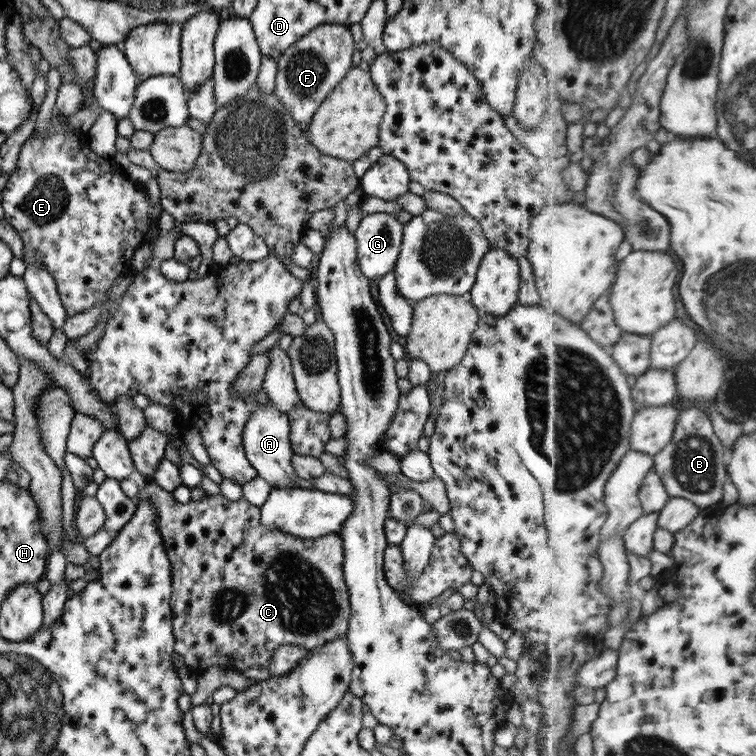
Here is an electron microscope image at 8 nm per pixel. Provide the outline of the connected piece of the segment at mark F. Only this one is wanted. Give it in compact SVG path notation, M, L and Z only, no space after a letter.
M326 23L312 29L276 58L277 73L272 93L303 130L306 131L318 107L353 67L354 49L349 27Z

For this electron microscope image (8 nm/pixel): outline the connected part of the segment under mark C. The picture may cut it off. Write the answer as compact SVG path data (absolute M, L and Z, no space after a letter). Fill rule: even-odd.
M152 482L152 484L147 484L142 490L139 490L139 496L135 501L138 503L140 500L151 500L156 509L155 525L162 536L162 542L172 568L171 612L175 636L174 650L182 655L185 664L190 664L190 668L204 670L204 668L216 667L216 664L220 664L220 668L232 666L232 668L236 668L236 671L244 672L244 670L248 670L252 666L268 667L275 650L279 646L294 644L312 650L324 646L337 638L342 638L347 633L351 606L349 605L349 590L343 573L343 542L339 534L328 533L315 539L301 539L272 527L264 526L260 522L260 507L254 506L244 497L240 500L231 501L221 494L206 495L200 500L191 500L183 504L178 502L172 493L166 492L166 490Z

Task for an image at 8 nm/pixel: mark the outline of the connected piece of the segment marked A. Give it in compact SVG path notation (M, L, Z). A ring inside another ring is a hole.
M268 402L254 411L244 425L242 433L242 448L250 465L256 469L258 477L272 485L274 489L293 486L297 474L292 468L293 450L290 442L290 423L286 413L282 413Z

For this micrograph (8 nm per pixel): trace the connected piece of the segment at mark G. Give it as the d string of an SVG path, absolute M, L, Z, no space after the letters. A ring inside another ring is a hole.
M376 212L362 217L354 234L357 261L368 278L380 278L396 266L403 228L394 213Z

